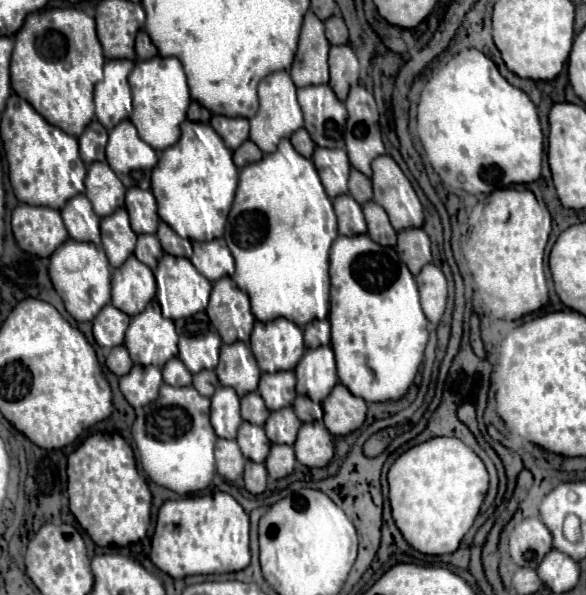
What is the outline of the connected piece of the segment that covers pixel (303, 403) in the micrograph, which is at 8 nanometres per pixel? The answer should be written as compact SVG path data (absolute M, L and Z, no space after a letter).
M298 396L294 400L294 410L302 422L322 421L323 408L321 404L308 400L308 396Z

